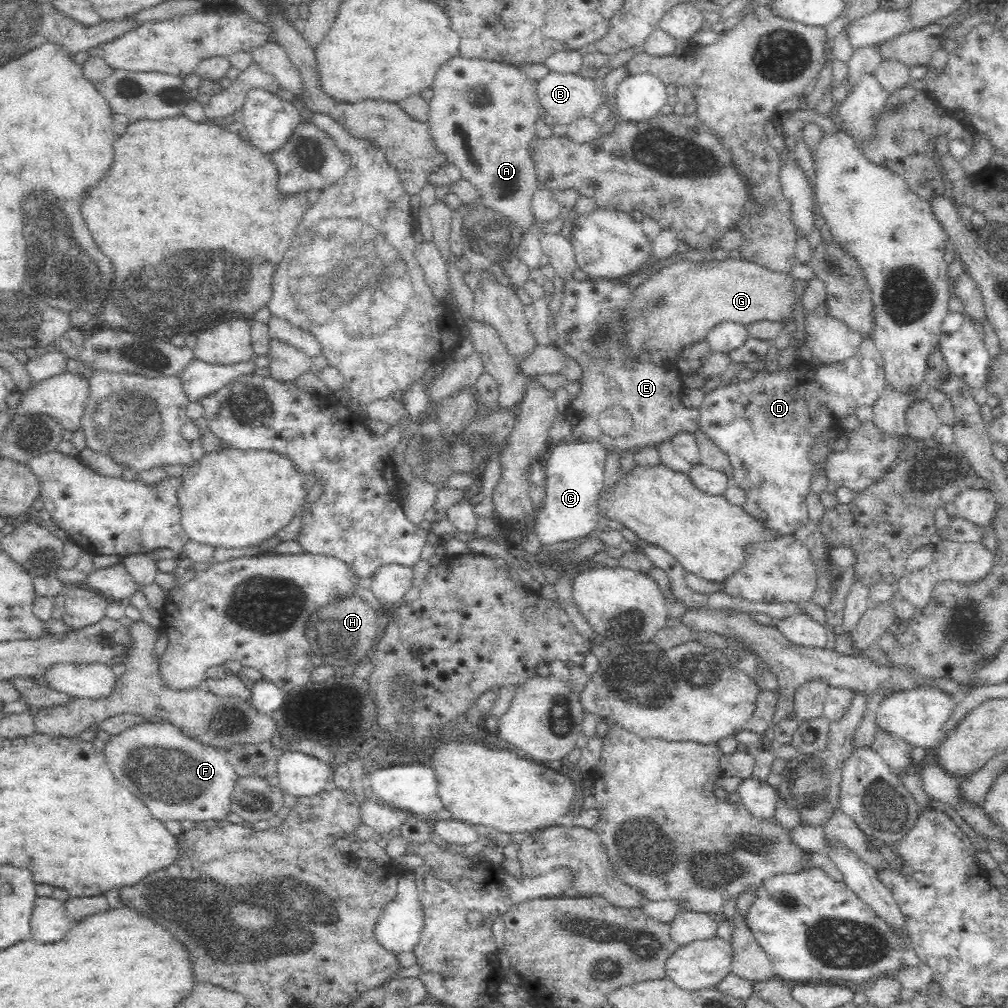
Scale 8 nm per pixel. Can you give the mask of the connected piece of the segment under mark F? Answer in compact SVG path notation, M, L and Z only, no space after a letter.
M149 722L128 727L120 734L111 736L106 742L103 753L113 775L130 792L146 802L152 816L158 820L219 821L231 813L232 793L239 779L235 768L228 762L224 749L204 745L182 733L170 722Z

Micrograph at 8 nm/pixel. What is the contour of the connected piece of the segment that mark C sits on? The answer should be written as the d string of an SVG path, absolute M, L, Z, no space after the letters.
M566 435L560 444L550 445L546 453L546 484L542 495L536 501L534 533L541 544L554 544L562 540L574 540L588 536L601 517L599 500L604 492L604 464L606 449L596 441L574 443L572 435Z

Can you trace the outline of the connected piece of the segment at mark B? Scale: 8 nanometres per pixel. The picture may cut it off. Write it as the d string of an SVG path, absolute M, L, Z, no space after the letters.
M550 71L536 80L536 98L556 125L570 125L581 117L592 119L600 97L594 81L577 73Z

